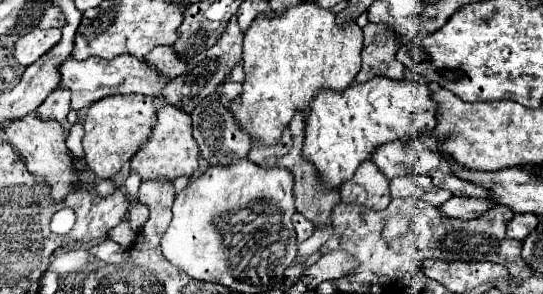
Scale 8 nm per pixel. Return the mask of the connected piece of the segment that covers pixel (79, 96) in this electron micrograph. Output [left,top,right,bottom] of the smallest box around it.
[60,55,170,111]

